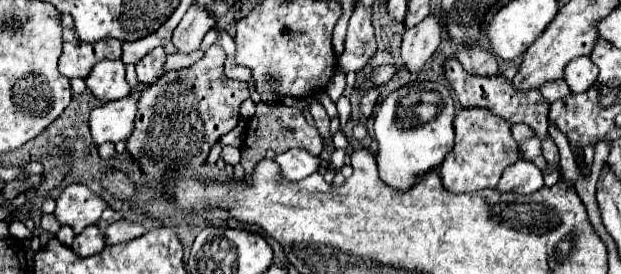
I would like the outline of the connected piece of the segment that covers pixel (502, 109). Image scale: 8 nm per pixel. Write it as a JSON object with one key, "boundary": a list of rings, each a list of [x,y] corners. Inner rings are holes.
{"boundary":[[[450,57],[446,59],[444,63],[444,77],[448,79],[448,83],[452,85],[452,89],[456,91],[458,95],[458,101],[462,107],[482,107],[482,109],[488,109],[490,113],[506,119],[508,123],[526,123],[530,125],[534,131],[536,131],[536,137],[538,139],[546,139],[548,133],[546,133],[546,121],[548,121],[548,109],[550,105],[544,101],[544,97],[540,95],[538,89],[530,89],[530,91],[516,91],[512,87],[512,81],[508,81],[502,73],[496,73],[496,75],[484,75],[484,77],[472,77],[468,75],[462,65]]]}

